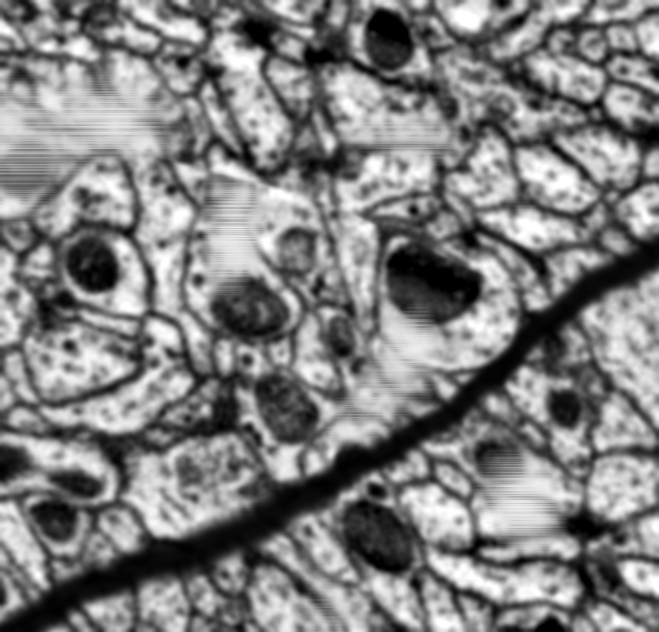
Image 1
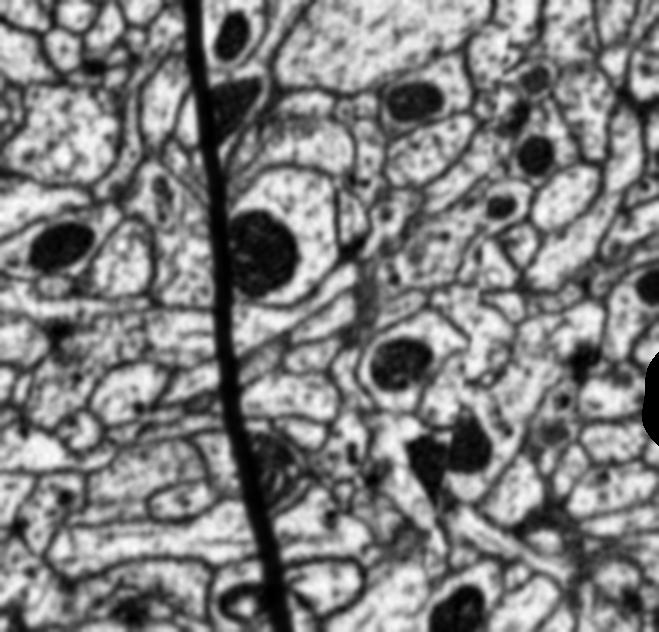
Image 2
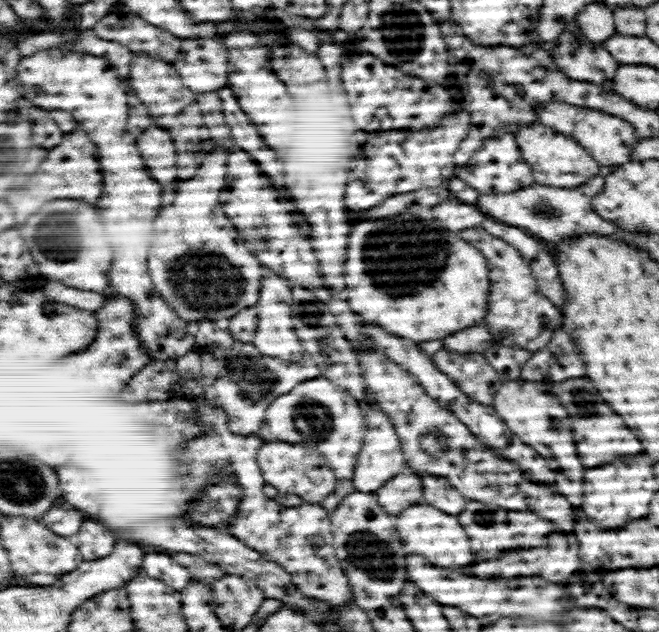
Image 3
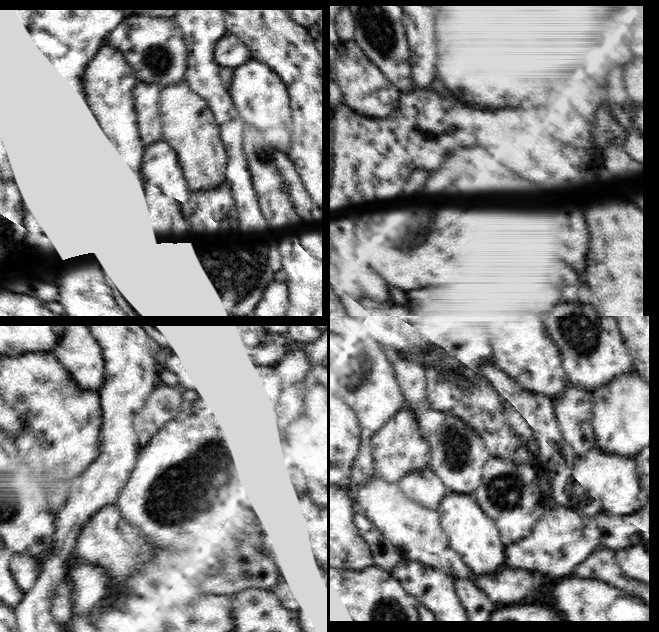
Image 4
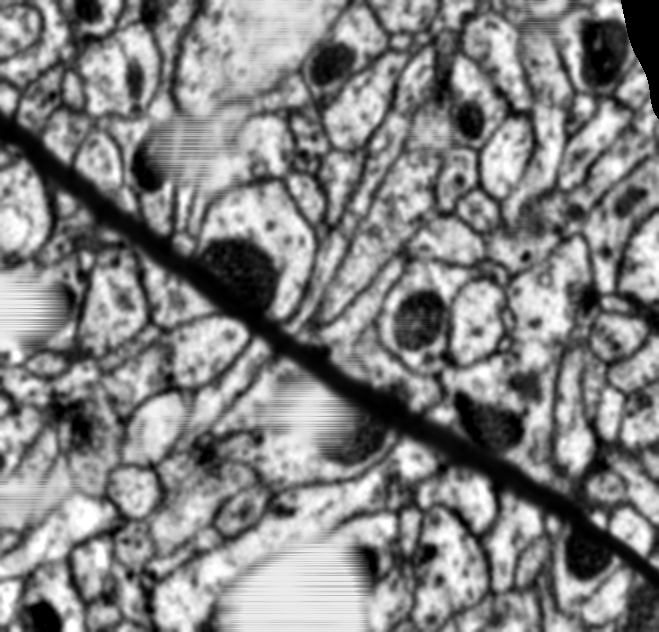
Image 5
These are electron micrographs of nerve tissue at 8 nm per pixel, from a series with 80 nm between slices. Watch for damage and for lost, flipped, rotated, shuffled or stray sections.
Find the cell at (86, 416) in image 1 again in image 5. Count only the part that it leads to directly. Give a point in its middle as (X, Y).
(468, 488)

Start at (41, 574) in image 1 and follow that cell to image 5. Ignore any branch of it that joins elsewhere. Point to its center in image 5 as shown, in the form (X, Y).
(604, 606)

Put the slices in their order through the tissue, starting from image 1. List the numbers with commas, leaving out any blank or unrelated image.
1, 3, 5, 2, 4

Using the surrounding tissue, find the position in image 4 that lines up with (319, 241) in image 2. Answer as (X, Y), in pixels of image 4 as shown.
(418, 272)

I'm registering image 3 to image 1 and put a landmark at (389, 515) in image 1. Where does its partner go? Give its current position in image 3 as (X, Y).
(382, 533)

